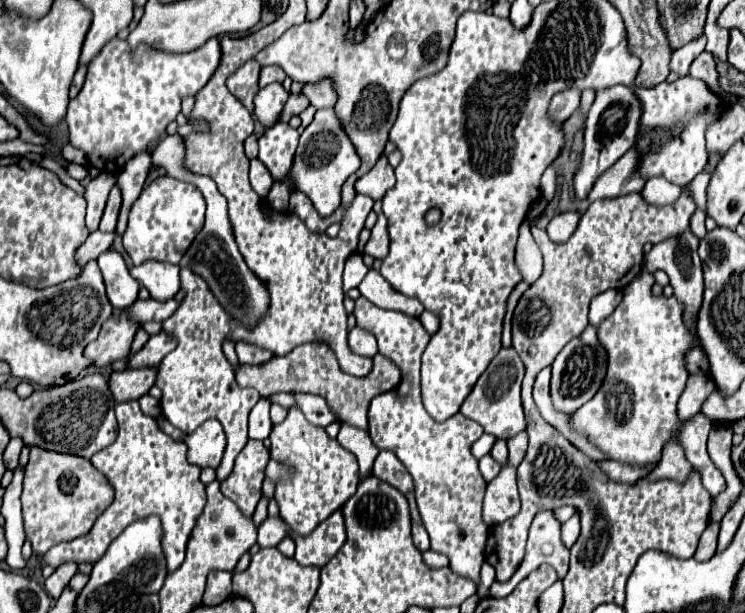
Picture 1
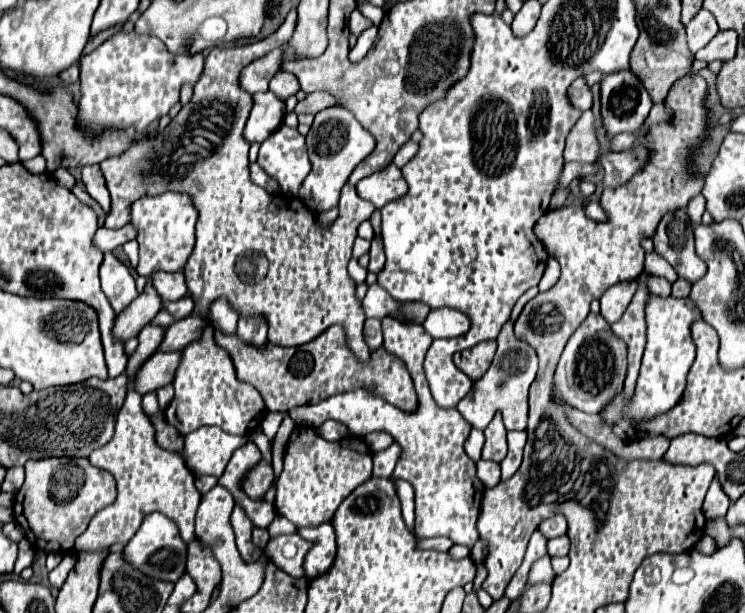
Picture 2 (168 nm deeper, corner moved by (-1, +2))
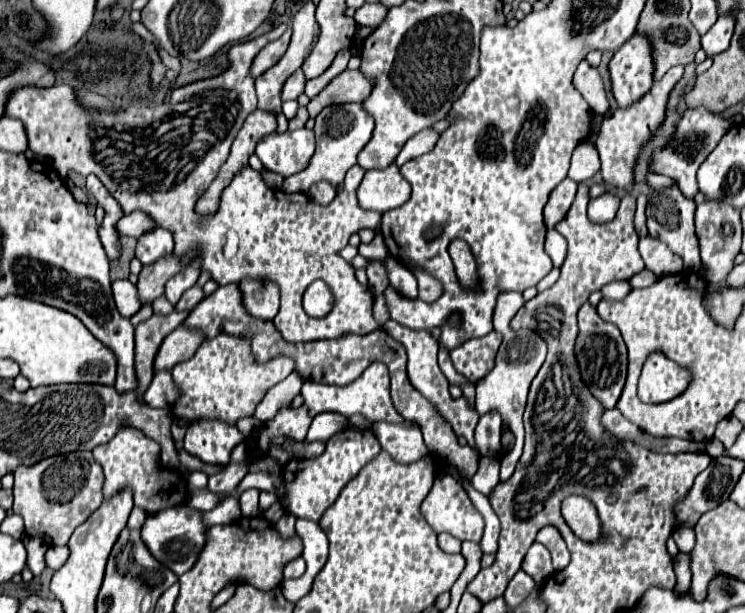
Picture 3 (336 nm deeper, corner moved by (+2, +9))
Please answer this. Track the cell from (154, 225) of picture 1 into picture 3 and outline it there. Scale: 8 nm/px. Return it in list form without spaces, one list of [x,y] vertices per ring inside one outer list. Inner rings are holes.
[[[157,227],[151,233],[145,233],[137,241],[137,259],[143,265],[151,265],[157,259],[173,253],[173,235],[163,227]]]

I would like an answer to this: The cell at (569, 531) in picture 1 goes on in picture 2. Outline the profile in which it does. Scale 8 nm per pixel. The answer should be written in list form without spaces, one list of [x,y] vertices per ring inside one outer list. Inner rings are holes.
[[[562,534],[558,538],[548,540],[548,554],[550,556],[568,556],[568,550],[570,550],[568,534]]]

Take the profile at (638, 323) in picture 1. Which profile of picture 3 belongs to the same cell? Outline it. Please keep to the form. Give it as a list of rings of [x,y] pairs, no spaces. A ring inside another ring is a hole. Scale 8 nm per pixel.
[[[653,353],[641,371],[639,399],[643,403],[665,403],[689,387],[691,371],[675,361]]]

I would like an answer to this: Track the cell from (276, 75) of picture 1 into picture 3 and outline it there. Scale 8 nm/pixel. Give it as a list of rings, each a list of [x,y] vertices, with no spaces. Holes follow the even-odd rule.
[[[297,69],[285,83],[283,87],[283,101],[291,101],[291,99],[297,99],[305,89],[305,75],[301,69]]]

